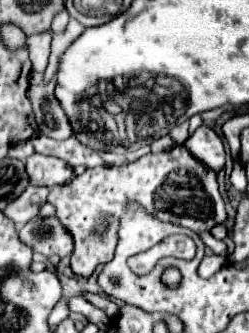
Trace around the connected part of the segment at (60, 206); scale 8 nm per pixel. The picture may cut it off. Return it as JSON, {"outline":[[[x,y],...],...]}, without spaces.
{"outline":[[[173,146],[167,152],[147,154],[137,162],[119,168],[99,166],[85,170],[71,182],[53,186],[47,202],[55,206],[55,218],[73,238],[75,248],[71,254],[71,270],[83,278],[89,278],[97,266],[111,262],[119,242],[119,220],[131,202],[141,204],[149,214],[153,212],[153,216],[163,222],[191,228],[216,255],[227,256],[227,244],[209,234],[213,226],[227,218],[215,172],[199,162],[187,146]]]}

